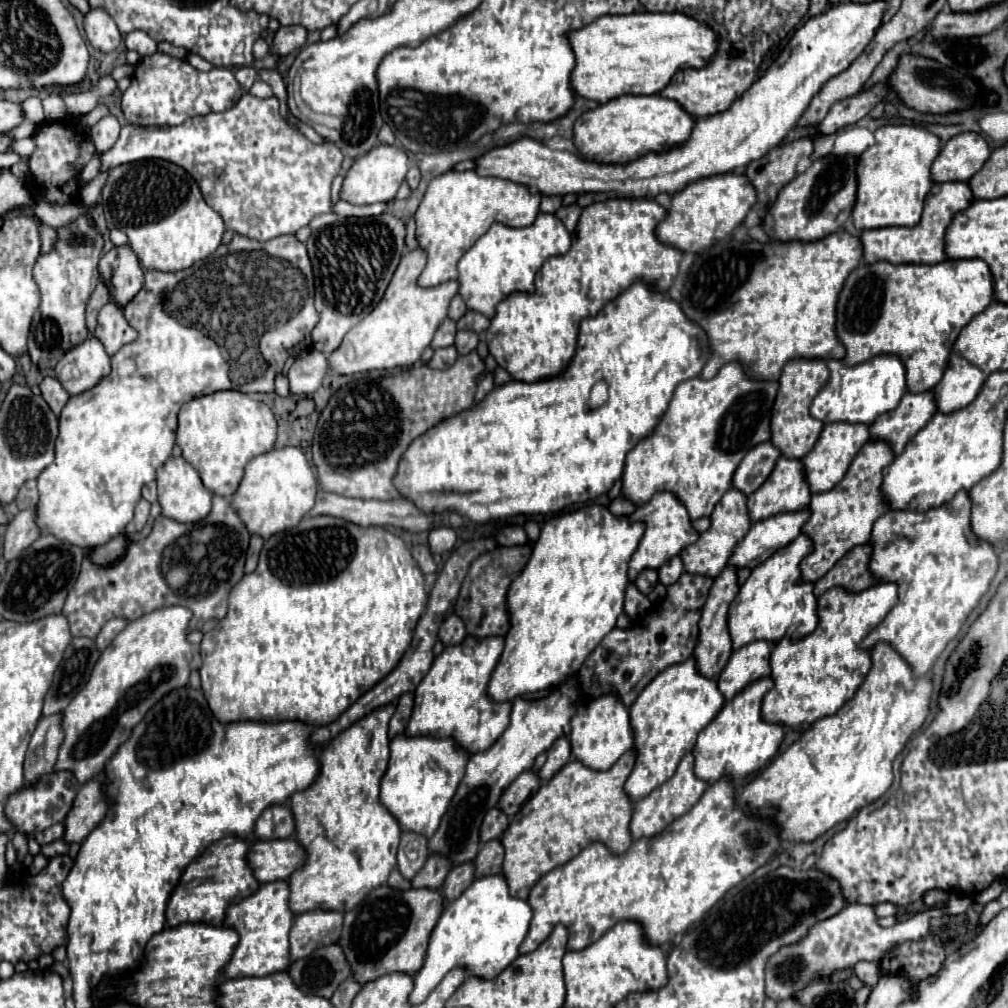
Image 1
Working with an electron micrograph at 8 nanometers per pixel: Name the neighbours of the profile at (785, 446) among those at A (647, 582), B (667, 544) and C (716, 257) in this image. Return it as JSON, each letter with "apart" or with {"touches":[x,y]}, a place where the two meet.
{"A":"apart","B":"apart","C":{"touches":[798,357]}}

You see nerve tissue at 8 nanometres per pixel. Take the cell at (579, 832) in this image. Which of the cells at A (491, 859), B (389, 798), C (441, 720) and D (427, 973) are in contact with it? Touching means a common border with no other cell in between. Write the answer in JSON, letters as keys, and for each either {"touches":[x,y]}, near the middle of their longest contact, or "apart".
{"A":{"touches":[504,853]},"B":"apart","C":"apart","D":{"touches":[508,889]}}

